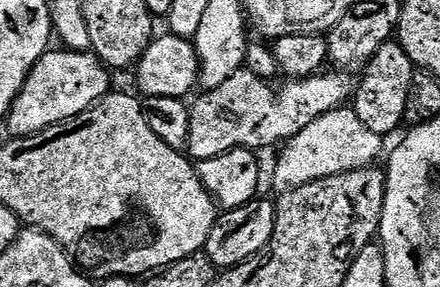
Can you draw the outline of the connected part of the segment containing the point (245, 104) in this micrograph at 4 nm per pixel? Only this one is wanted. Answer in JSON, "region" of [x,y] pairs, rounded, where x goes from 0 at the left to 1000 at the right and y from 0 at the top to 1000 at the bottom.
{"region":[[[545,237],[509,268],[498,296],[482,300],[432,373],[430,467],[423,533],[436,554],[464,564],[484,544],[502,544],[523,523],[577,523],[598,530],[605,509],[632,512],[650,498],[668,467],[684,463],[711,418],[748,390],[786,373],[800,352],[811,296],[809,275],[789,251],[727,251],[705,272],[652,279],[634,317],[625,317],[605,272],[575,265],[559,237]]]}

